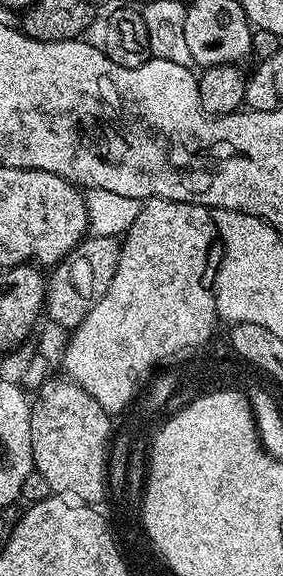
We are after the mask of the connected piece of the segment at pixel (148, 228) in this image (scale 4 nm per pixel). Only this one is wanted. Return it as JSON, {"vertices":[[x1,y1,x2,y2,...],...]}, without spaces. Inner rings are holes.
{"vertices":[[154,198,140,204,134,223,120,240,121,256,115,277,111,277,105,290,98,294,87,317,72,328,65,352,59,357,59,363,65,366,64,374,91,393,110,417,117,417,130,406,132,388,147,379,147,371,157,359,165,359,173,351,184,351,209,334,213,319,209,292,213,288,207,279,205,282,205,270,209,267,212,243,214,246,215,228,210,208]]}

